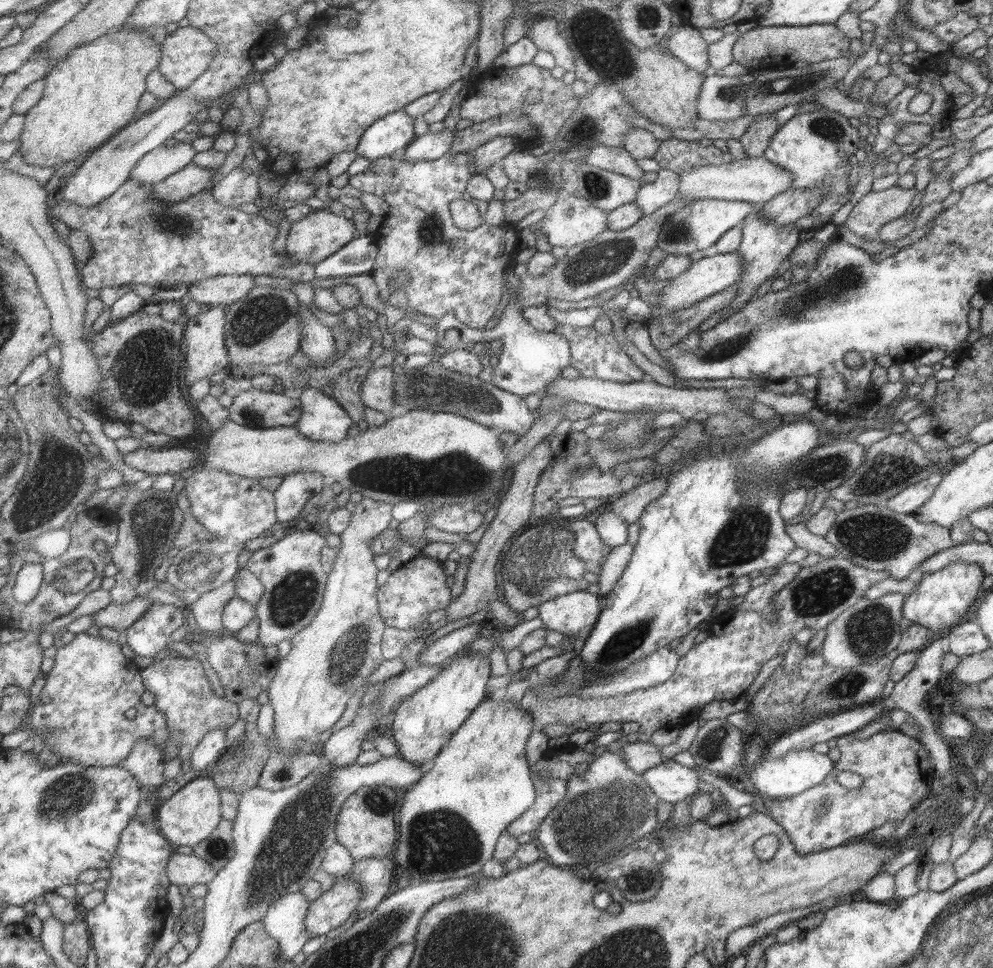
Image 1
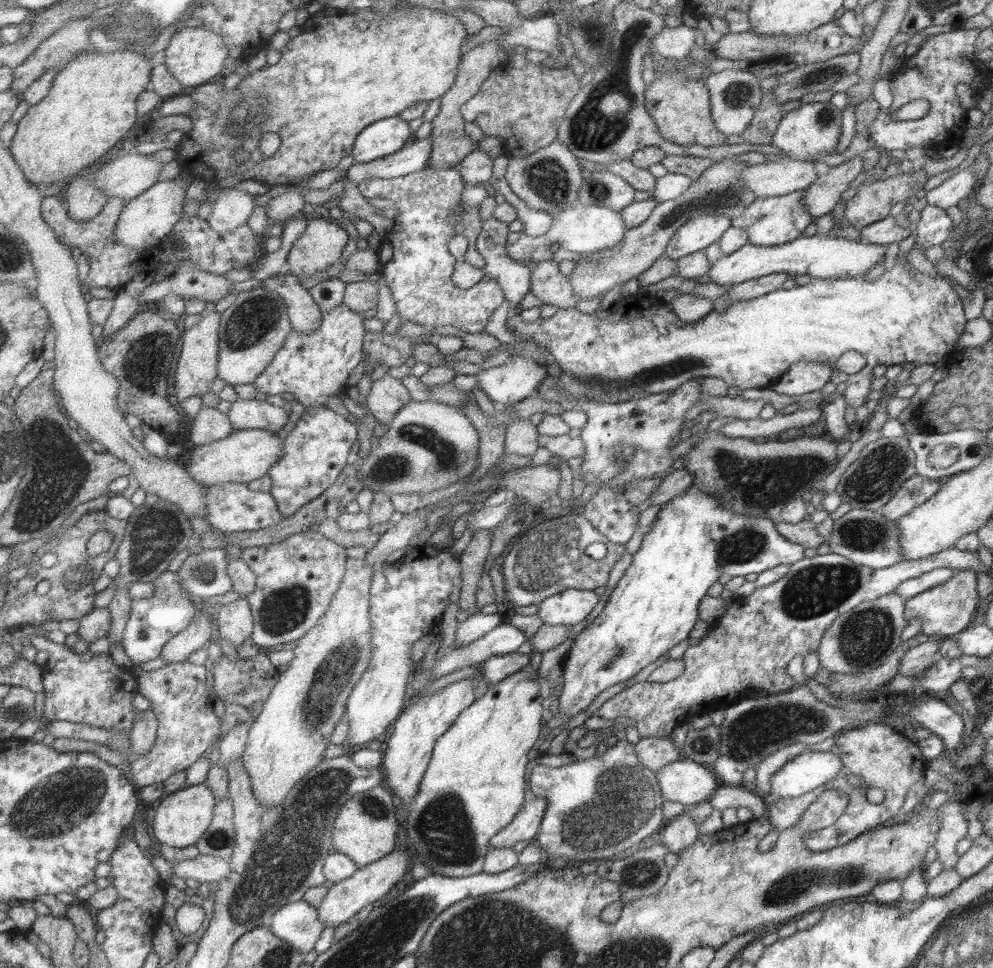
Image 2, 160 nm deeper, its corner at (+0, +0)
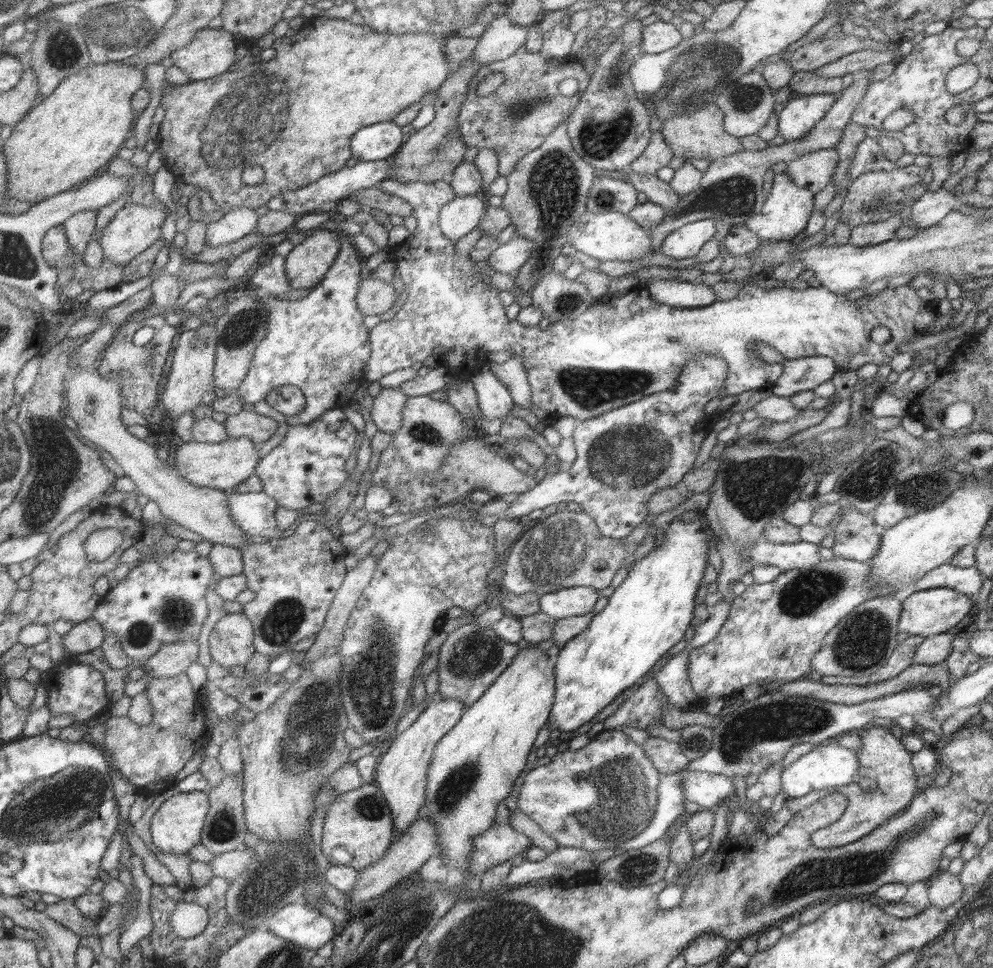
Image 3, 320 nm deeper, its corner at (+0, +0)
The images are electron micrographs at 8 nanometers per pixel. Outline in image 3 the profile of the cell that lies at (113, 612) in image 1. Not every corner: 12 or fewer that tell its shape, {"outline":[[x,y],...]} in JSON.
{"outline":[[92,618],[74,623],[61,636],[66,654],[90,652],[104,639]]}

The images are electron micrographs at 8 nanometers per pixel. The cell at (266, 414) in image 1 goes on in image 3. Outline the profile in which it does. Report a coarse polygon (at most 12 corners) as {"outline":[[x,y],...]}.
{"outline":[[240,411],[222,426],[229,439],[247,437],[255,448],[277,430],[271,418]]}

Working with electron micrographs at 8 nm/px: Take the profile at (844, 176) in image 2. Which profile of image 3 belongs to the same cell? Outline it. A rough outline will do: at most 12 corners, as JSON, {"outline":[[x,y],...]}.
{"outline":[[863,137],[849,167],[849,180],[867,171],[890,171],[875,138]]}

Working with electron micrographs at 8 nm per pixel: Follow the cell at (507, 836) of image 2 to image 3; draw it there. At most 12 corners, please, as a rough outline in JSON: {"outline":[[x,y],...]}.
{"outline":[[519,788],[495,807],[493,822],[470,838],[471,875],[513,859],[531,843],[512,829]]}

